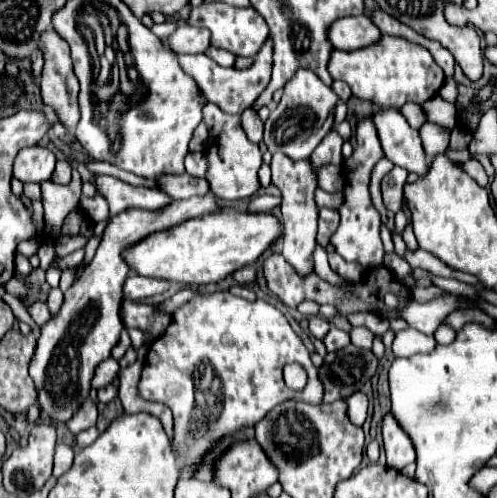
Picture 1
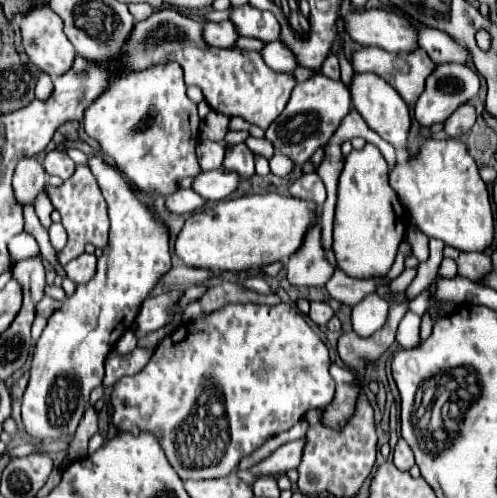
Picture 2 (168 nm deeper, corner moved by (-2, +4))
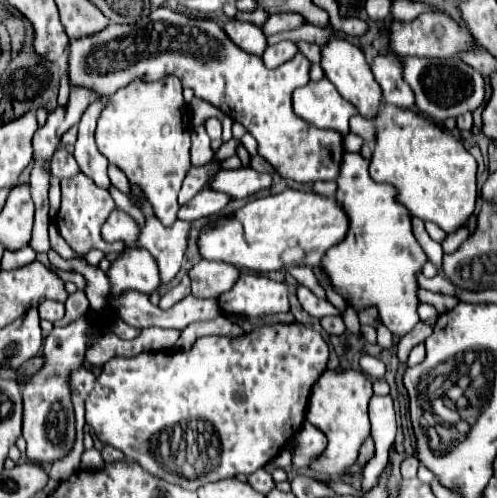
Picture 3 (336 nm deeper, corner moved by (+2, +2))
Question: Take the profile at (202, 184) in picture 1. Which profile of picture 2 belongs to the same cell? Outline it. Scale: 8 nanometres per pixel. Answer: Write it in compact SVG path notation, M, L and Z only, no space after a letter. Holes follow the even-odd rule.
M214 169L208 173L200 173L194 181L194 191L200 193L208 201L222 201L230 197L240 185L238 173L230 173L228 169Z

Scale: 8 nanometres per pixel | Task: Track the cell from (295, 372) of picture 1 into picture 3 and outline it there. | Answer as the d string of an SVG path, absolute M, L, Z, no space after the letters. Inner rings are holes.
M326 369L318 383L314 385L314 391L308 401L308 411L306 411L306 421L310 421L314 427L318 427L326 439L328 447L324 453L320 453L312 463L310 469L318 473L328 473L328 475L340 475L346 471L346 467L356 463L358 449L366 435L370 433L370 421L368 421L368 401L372 397L372 381L356 369L346 369L346 371L336 371L336 369Z

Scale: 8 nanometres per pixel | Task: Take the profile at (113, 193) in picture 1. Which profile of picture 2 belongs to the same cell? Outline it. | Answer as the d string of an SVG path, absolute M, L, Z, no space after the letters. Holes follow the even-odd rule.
M180 189L178 193L172 193L166 197L166 207L174 213L180 213L180 215L198 211L206 203L208 201L204 197L200 197L198 193L194 193L194 189Z

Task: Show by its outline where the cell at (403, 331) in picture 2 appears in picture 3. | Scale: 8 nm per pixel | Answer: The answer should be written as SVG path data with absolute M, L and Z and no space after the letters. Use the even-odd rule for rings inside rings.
M344 153L342 157L340 175L336 179L336 201L344 209L350 225L346 237L326 251L322 267L332 287L348 299L356 311L376 305L382 323L392 333L404 337L420 321L416 315L416 271L422 269L426 255L412 235L410 213L396 203L392 187L370 179L368 165L370 161L360 153Z

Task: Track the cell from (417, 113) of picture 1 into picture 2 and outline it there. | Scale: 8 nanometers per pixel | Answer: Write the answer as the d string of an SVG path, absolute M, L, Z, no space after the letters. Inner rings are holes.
M446 63L446 65L436 65L434 73L430 73L430 77L426 77L426 89L422 91L422 95L416 101L416 109L414 109L414 117L422 127L430 127L434 123L442 123L446 121L446 117L450 117L450 113L454 113L460 105L470 103L480 91L480 75L468 67L468 65L460 65L460 63Z

